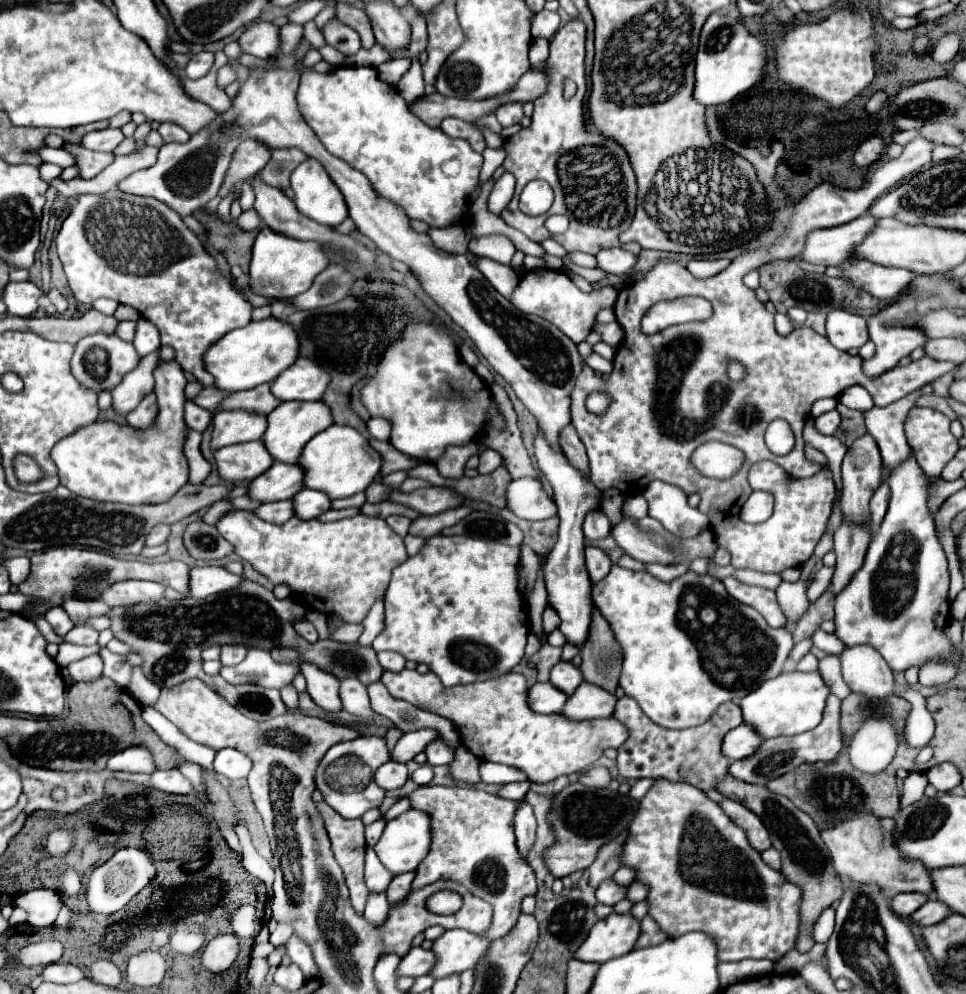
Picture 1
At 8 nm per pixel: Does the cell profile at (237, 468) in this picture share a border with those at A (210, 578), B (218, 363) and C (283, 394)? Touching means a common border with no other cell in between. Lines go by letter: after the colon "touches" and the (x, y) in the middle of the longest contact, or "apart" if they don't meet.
A: apart
B: apart
C: apart

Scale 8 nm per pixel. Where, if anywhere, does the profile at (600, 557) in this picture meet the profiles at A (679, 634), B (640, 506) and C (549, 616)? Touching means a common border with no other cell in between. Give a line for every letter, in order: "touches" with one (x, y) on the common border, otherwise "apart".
A: touches (604, 576)
B: apart
C: apart

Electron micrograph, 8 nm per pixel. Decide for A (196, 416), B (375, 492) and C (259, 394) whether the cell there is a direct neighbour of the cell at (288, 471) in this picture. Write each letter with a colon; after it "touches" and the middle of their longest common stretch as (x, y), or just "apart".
A: apart
B: apart
C: apart

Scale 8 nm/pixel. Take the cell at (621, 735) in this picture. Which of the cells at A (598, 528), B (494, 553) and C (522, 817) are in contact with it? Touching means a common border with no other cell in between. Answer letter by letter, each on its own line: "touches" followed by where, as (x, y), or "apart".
A: apart
B: touches (466, 683)
C: apart

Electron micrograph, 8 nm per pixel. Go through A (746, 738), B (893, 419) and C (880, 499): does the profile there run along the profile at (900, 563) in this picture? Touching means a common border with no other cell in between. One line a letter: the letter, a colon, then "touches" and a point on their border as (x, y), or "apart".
A: apart
B: touches (899, 464)
C: touches (887, 506)

